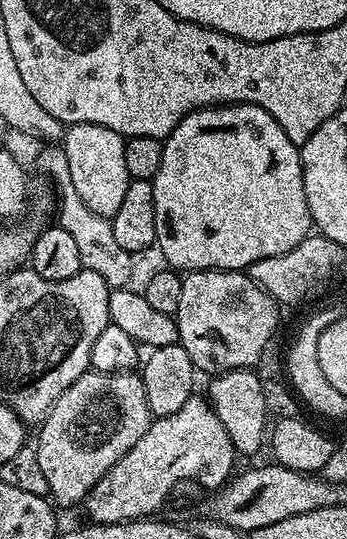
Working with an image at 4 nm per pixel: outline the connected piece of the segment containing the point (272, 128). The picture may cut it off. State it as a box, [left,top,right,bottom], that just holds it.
[152,104,312,272]

